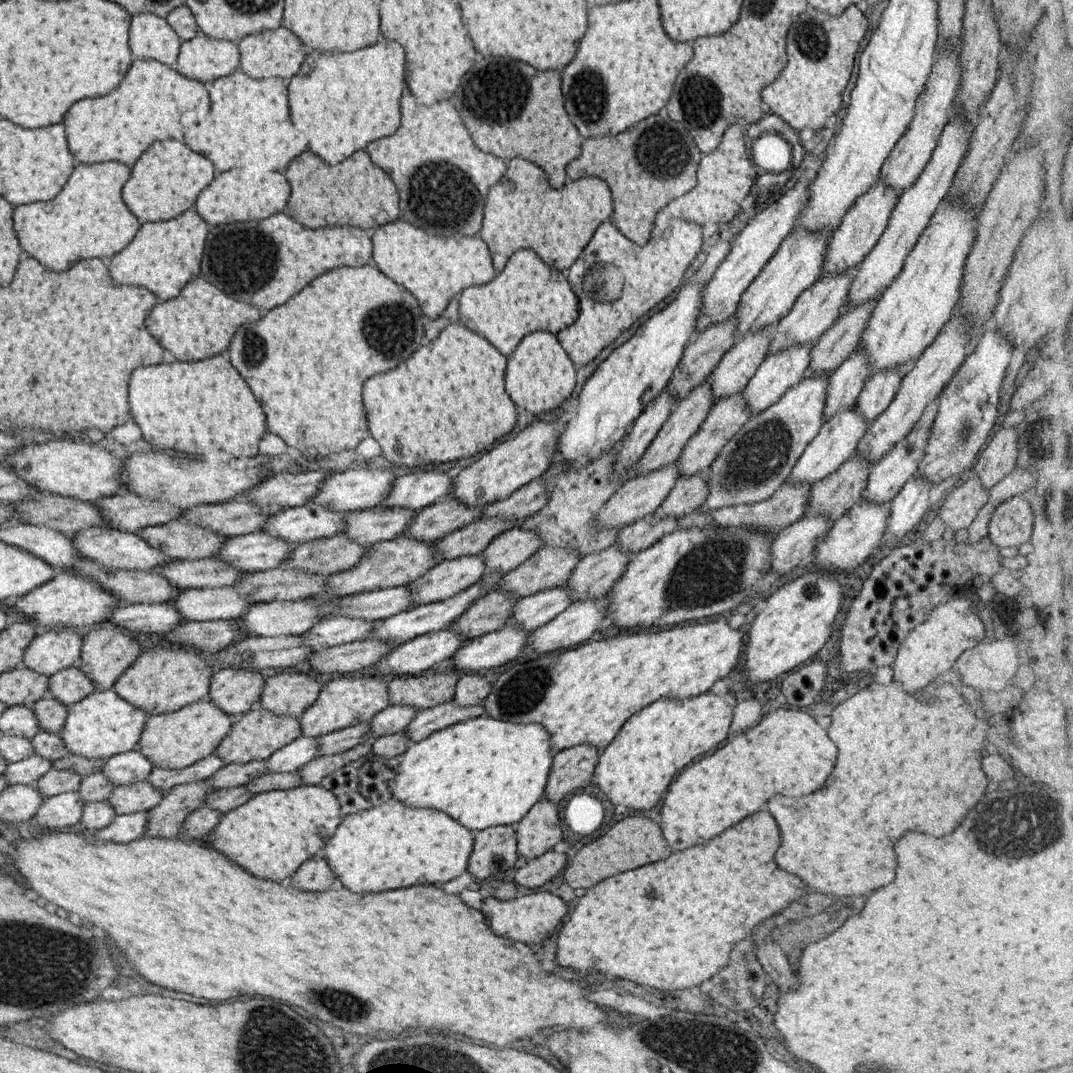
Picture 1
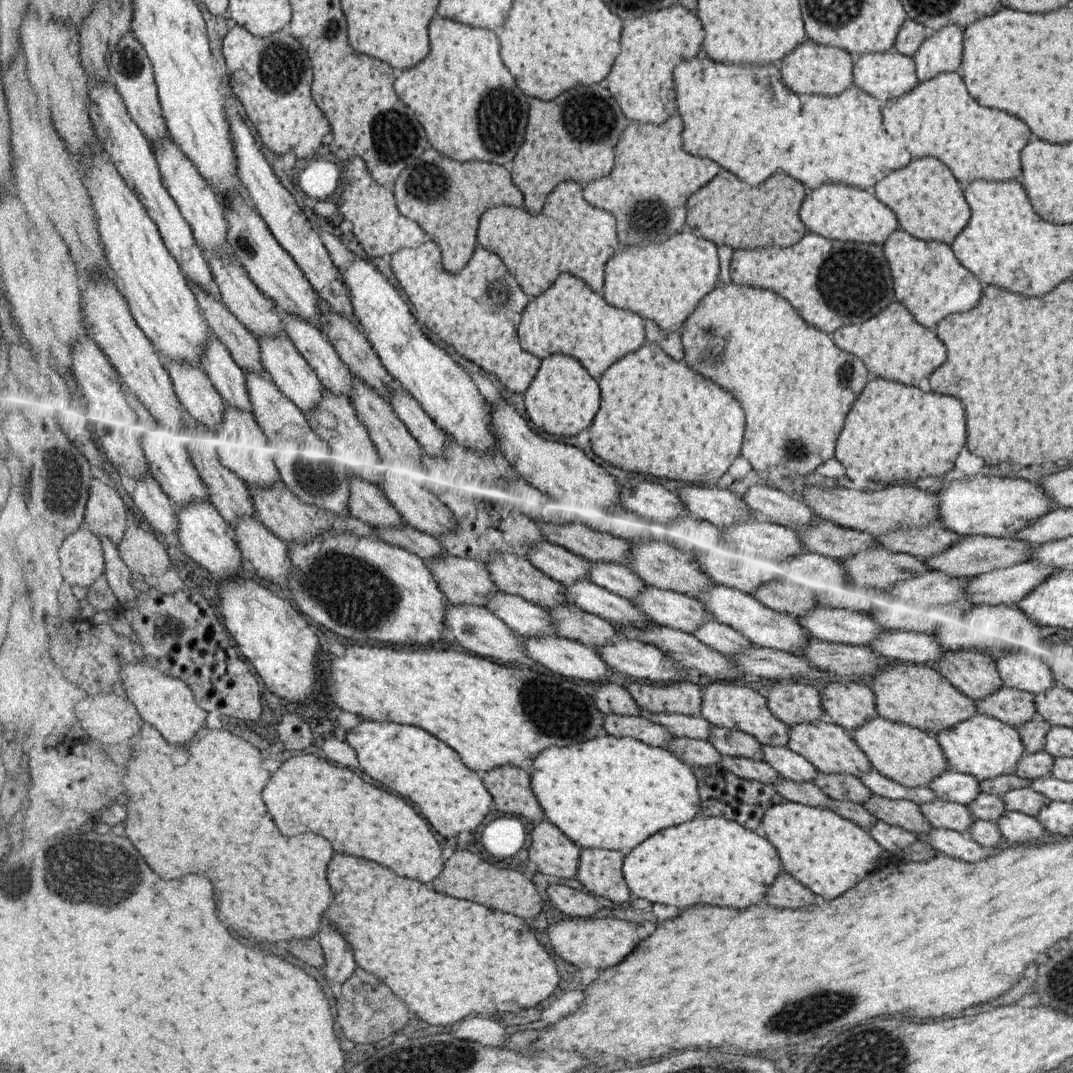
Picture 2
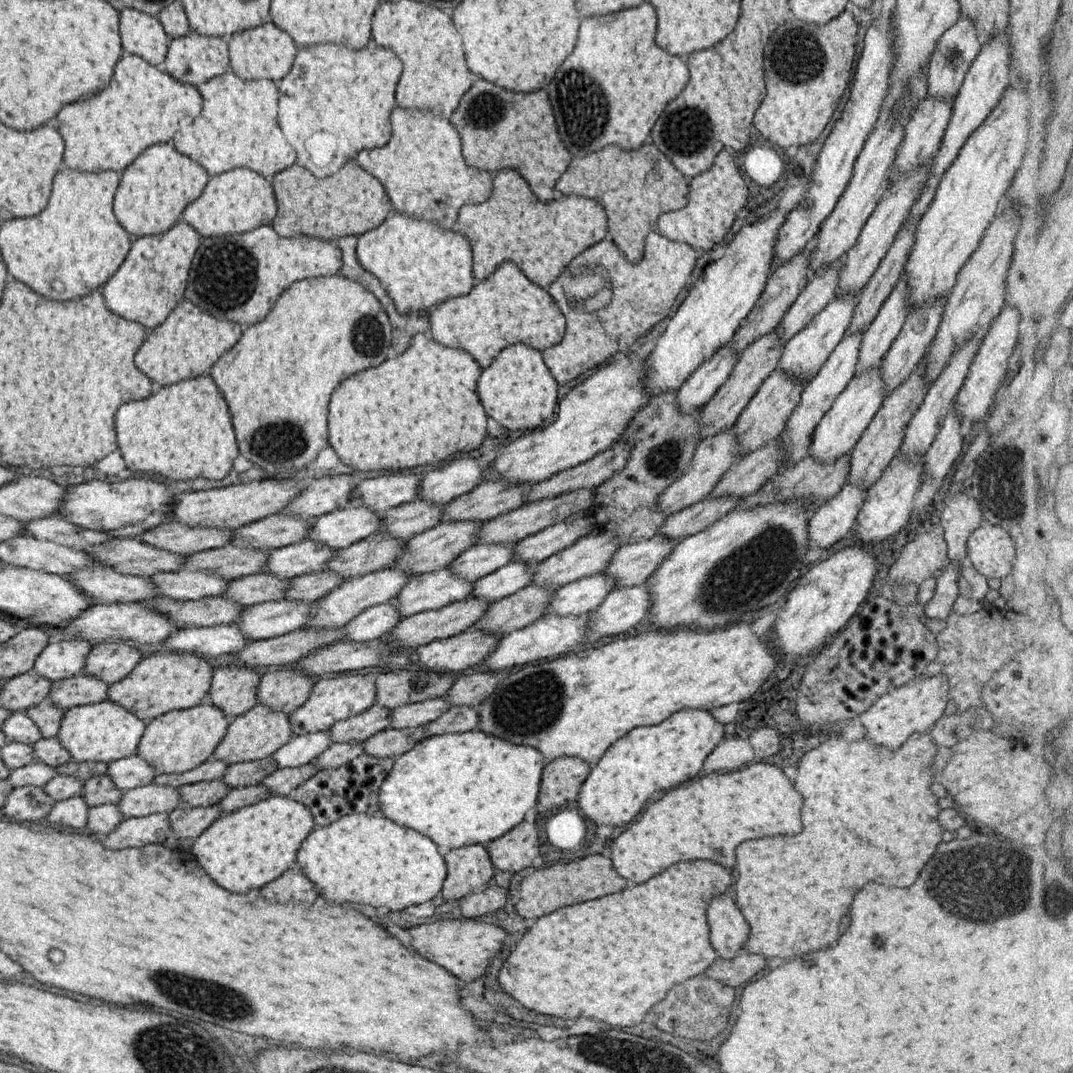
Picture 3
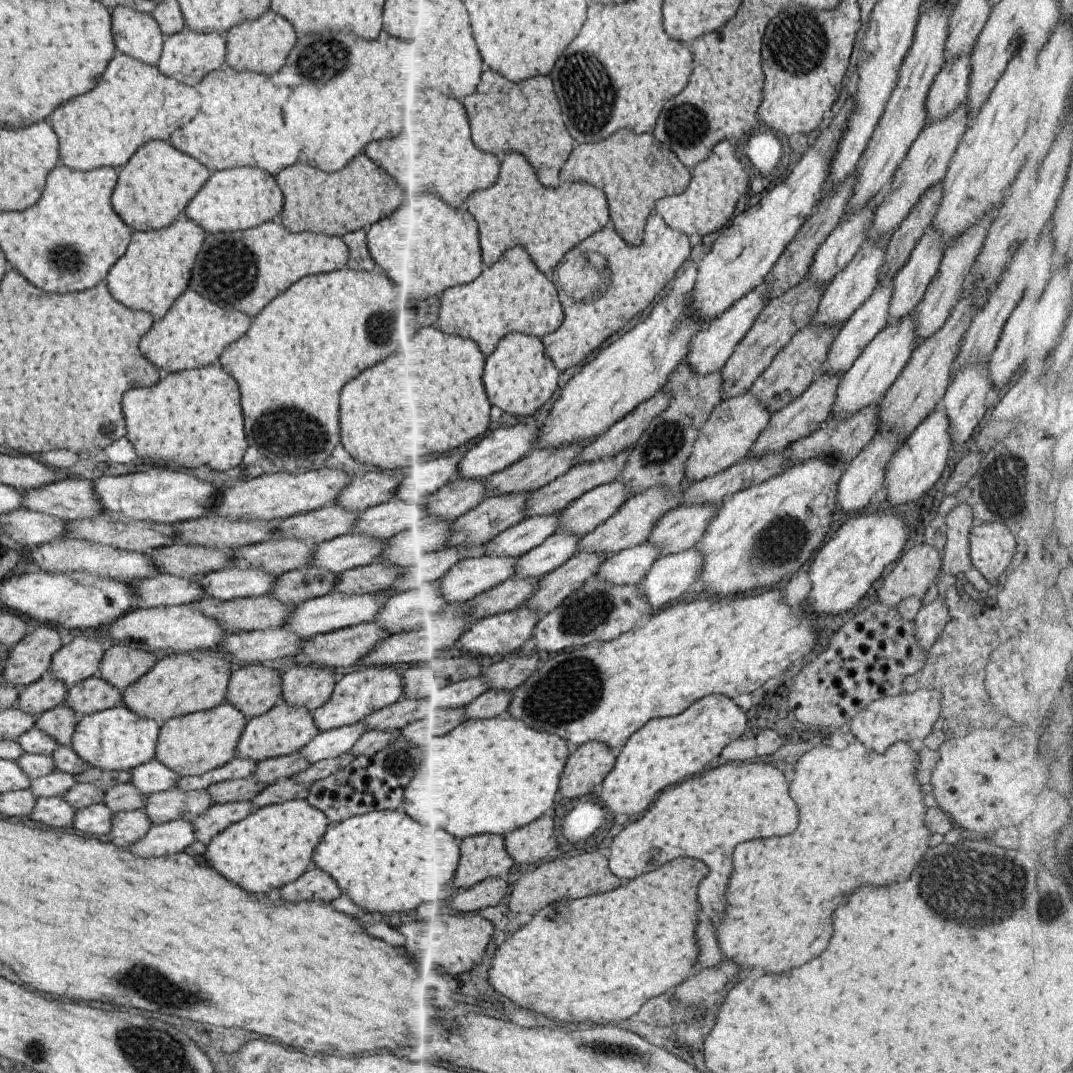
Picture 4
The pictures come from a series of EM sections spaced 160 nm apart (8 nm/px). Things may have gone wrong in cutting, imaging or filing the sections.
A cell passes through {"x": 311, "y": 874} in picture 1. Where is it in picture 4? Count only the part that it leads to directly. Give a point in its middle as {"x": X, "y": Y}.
{"x": 314, "y": 884}

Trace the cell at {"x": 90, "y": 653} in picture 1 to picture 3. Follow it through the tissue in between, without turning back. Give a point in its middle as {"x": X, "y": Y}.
{"x": 109, "y": 662}

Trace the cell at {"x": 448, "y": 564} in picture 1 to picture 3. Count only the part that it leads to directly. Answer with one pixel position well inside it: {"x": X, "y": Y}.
{"x": 479, "y": 561}

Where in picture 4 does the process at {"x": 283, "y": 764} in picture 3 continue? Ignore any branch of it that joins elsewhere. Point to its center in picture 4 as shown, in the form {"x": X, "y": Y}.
{"x": 330, "y": 745}

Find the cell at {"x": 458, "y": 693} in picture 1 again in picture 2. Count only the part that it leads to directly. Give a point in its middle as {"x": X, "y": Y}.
{"x": 610, "y": 698}

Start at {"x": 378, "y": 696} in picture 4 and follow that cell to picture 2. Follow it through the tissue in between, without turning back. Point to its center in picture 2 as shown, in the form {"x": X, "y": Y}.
{"x": 726, "y": 705}

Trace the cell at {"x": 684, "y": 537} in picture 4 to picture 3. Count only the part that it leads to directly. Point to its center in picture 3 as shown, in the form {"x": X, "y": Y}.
{"x": 631, "y": 565}

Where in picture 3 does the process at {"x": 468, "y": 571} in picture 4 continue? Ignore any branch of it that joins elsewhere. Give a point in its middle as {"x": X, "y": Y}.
{"x": 426, "y": 593}

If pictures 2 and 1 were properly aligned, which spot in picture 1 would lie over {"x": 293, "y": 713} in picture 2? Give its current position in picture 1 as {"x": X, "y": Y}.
{"x": 800, "y": 671}

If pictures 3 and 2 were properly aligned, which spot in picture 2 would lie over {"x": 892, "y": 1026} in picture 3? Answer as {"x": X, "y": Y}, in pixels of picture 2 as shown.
{"x": 181, "y": 1022}

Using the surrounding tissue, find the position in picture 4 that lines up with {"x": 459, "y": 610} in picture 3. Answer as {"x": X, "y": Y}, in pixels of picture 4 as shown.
{"x": 469, "y": 606}

